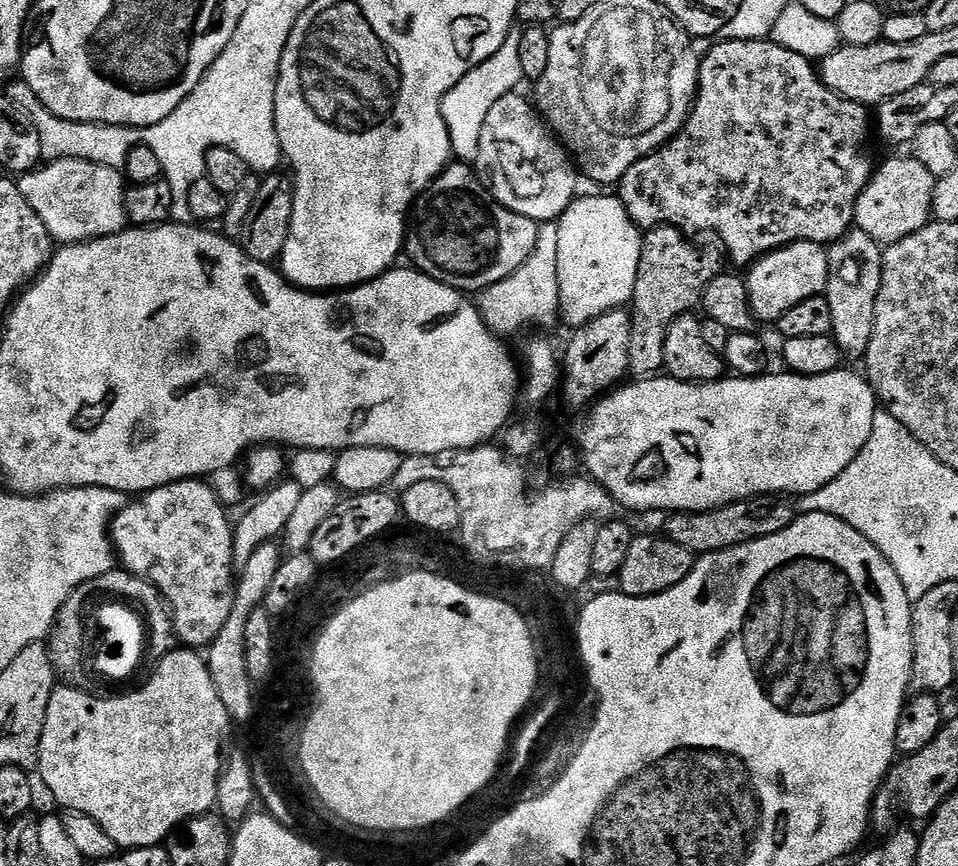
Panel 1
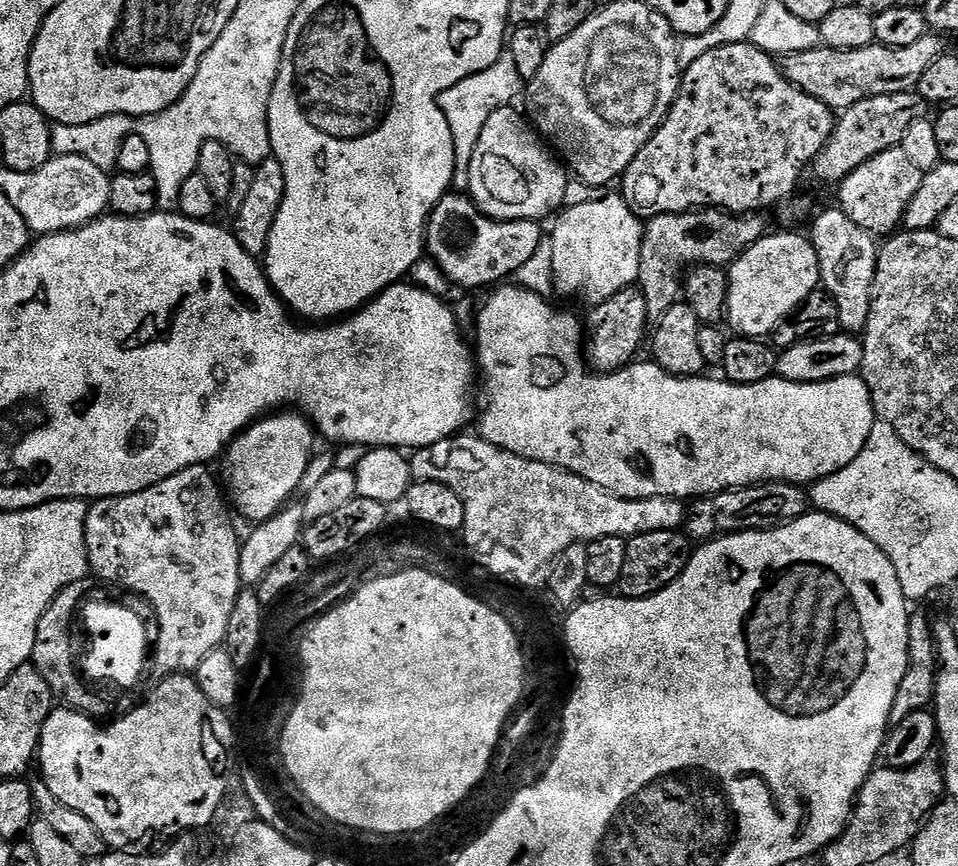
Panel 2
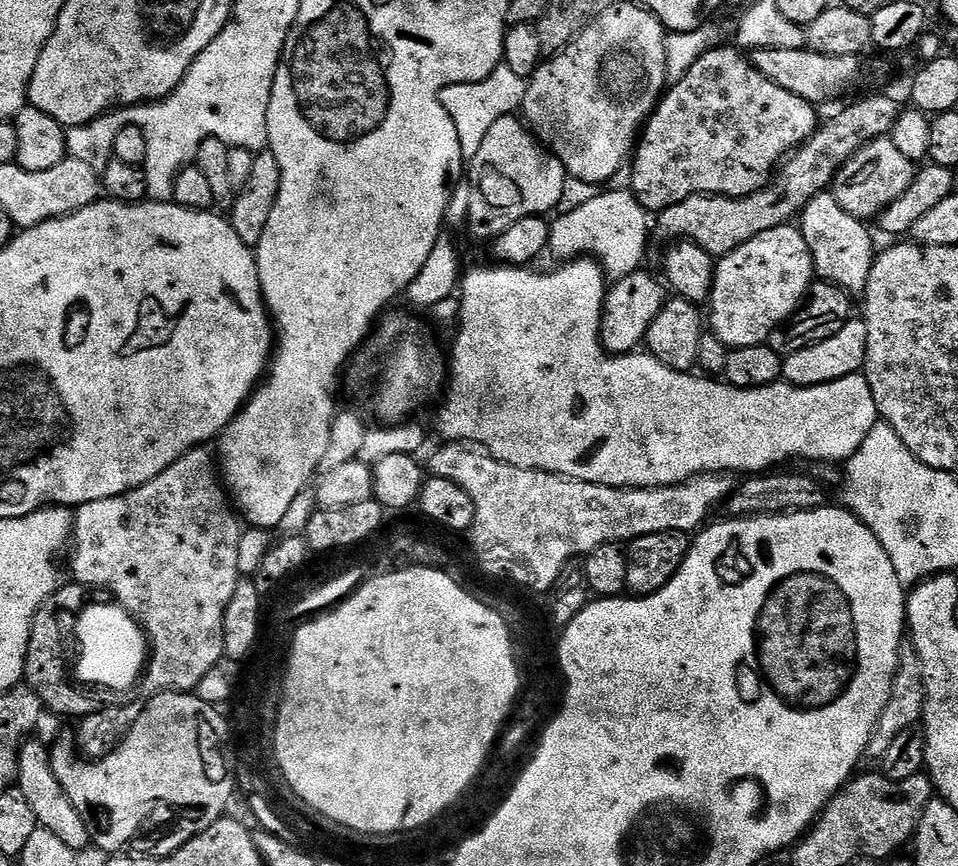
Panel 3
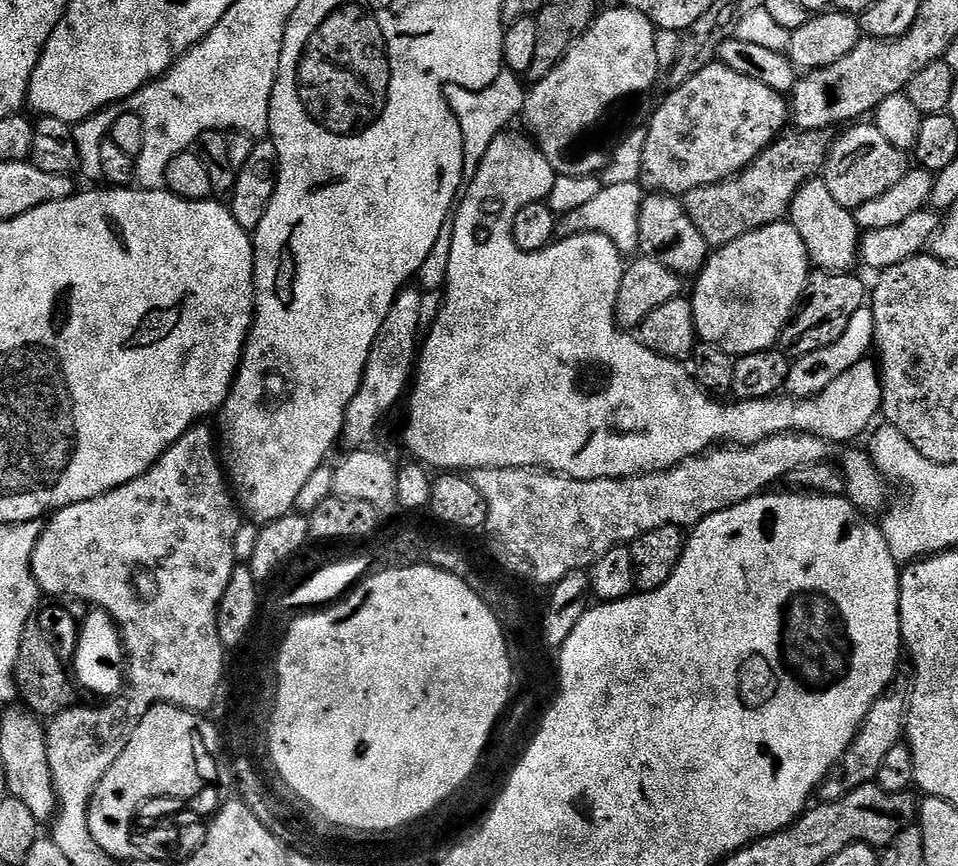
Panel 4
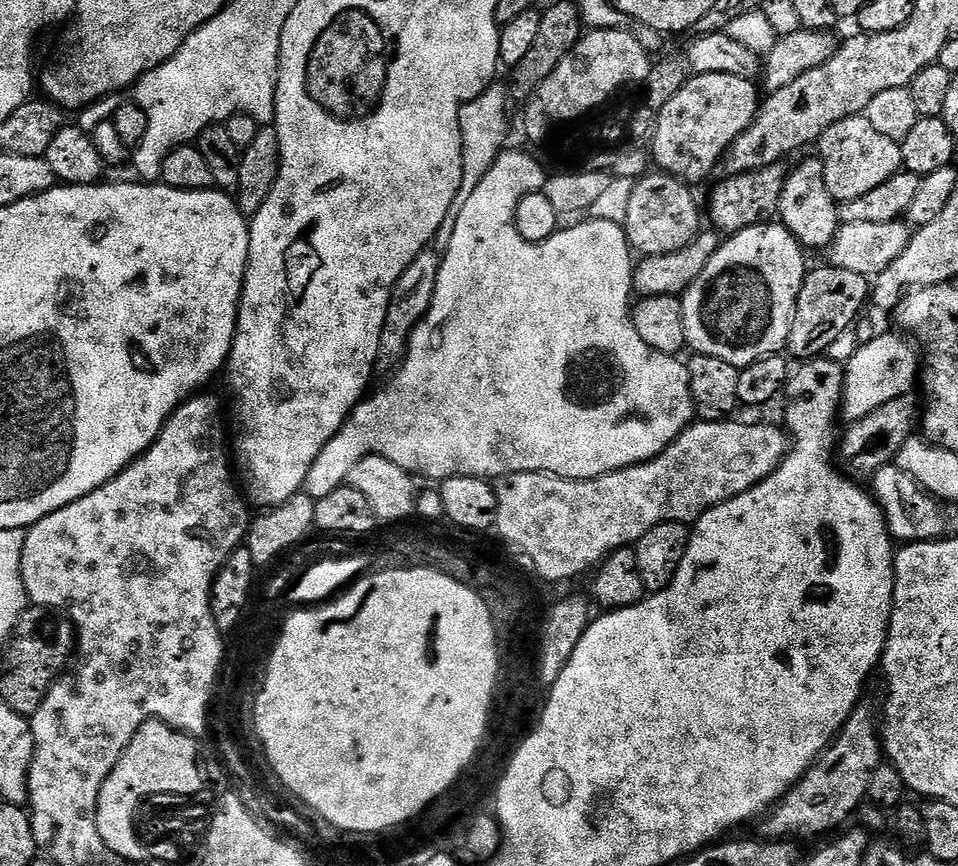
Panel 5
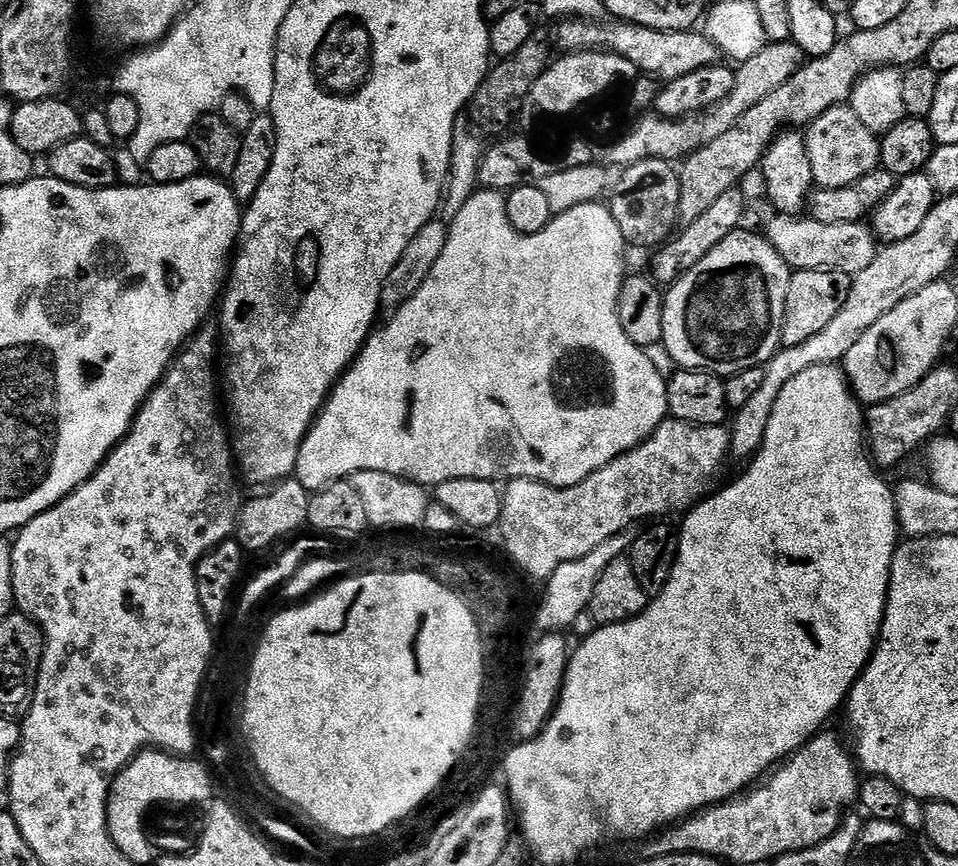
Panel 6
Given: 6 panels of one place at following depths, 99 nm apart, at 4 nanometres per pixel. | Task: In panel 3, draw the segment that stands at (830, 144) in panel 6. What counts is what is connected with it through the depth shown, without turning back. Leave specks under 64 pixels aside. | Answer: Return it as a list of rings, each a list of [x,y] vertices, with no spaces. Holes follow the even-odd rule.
[[[890,138],[883,140],[871,140],[869,144],[863,144],[852,155],[836,174],[830,189],[836,197],[838,206],[846,210],[854,218],[865,222],[872,222],[879,217],[880,213],[887,210],[890,205],[902,198],[906,190],[910,190],[910,182],[914,182],[917,165]]]

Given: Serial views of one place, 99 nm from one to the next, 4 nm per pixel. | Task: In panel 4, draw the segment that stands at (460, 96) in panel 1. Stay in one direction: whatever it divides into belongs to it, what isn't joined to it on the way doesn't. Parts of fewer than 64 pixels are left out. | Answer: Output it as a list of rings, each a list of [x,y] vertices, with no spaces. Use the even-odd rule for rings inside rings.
[[[501,70],[498,78],[494,78],[494,82],[490,82],[490,86],[485,88],[463,88],[457,84],[449,84],[444,89],[444,97],[448,99],[450,110],[454,118],[458,118],[458,126],[462,130],[465,181],[472,180],[474,174],[478,174],[478,166],[486,158],[490,142],[494,142],[498,134],[509,131],[515,125],[512,124],[515,120],[521,119],[525,95],[525,81],[517,73],[507,70]]]

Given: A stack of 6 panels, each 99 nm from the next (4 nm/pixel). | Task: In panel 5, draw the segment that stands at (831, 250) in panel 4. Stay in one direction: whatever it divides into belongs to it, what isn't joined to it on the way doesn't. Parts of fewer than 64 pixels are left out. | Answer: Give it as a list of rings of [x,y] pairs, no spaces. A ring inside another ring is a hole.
[[[818,158],[804,160],[795,169],[789,171],[786,182],[782,186],[780,206],[778,209],[779,223],[790,230],[795,240],[800,241],[805,249],[827,249],[840,229],[840,209],[838,202],[826,190],[824,164]]]

